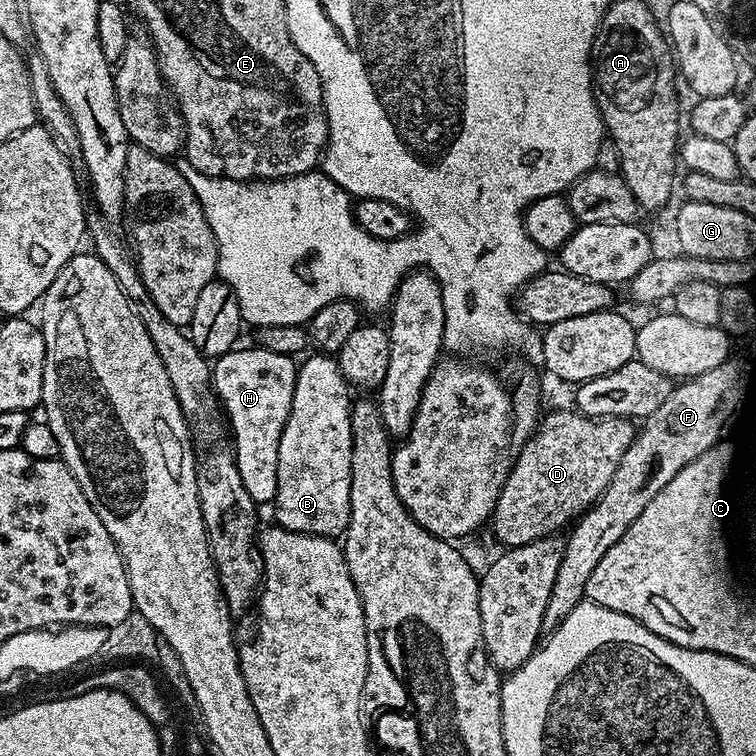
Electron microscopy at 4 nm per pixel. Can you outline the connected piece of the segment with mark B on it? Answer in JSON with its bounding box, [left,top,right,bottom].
[274,354,350,538]

